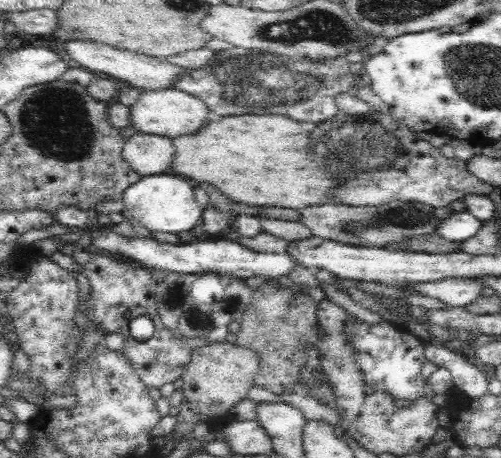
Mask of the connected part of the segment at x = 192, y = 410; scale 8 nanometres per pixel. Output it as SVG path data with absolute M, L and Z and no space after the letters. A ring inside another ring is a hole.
M226 341L209 342L205 346L193 348L182 376L184 398L180 413L175 418L175 430L183 436L195 422L215 424L213 420L221 418L227 408L247 399L248 388L254 384L259 365L260 358L256 352Z

